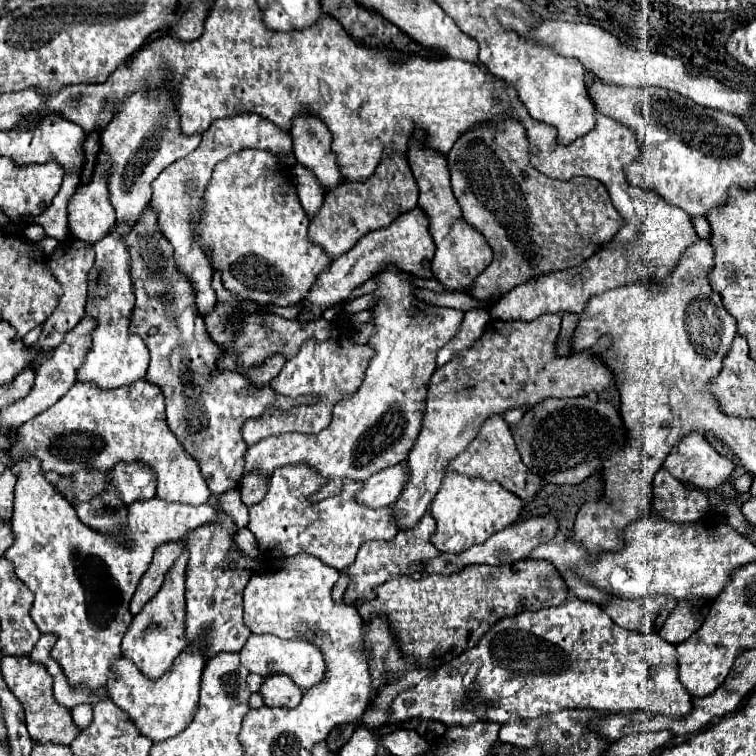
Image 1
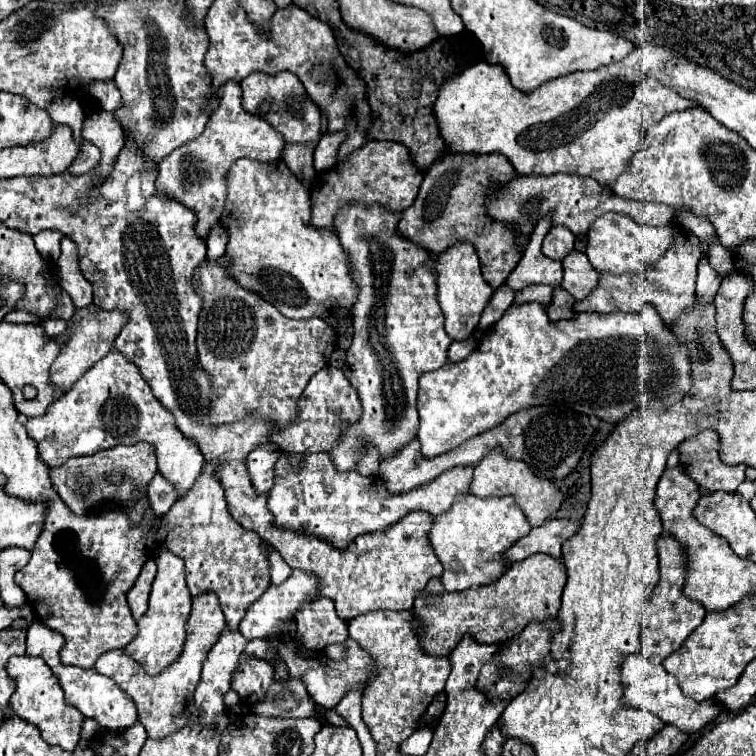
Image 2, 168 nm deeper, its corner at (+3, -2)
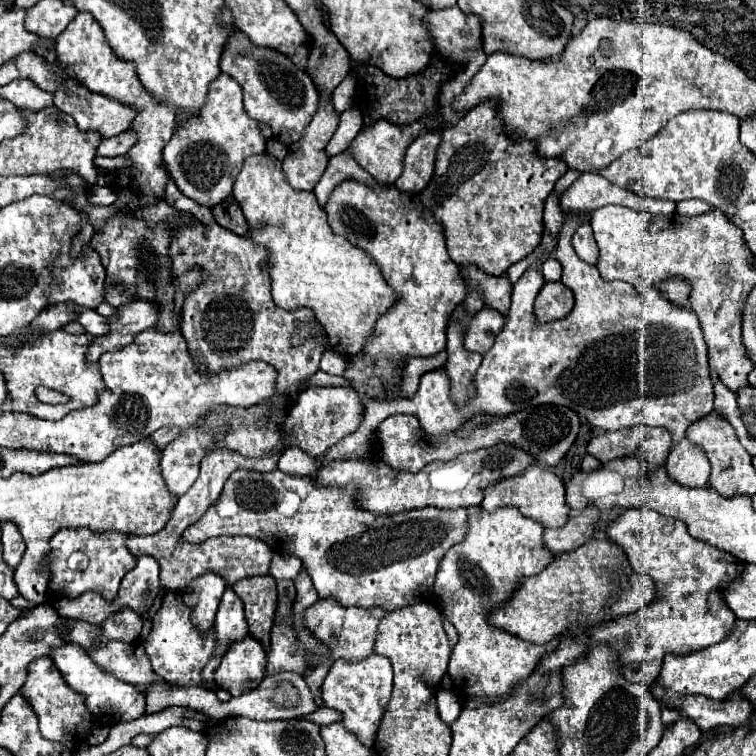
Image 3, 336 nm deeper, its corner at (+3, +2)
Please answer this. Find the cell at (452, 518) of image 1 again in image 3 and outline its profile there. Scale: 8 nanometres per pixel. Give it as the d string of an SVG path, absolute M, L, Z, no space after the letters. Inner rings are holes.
M470 507L468 513L470 527L466 539L444 555L434 593L442 605L440 611L450 619L460 637L448 663L452 681L464 685L466 697L482 695L488 703L494 703L536 669L536 655L544 651L544 645L532 645L504 629L492 627L488 613L494 611L494 605L496 609L502 607L520 587L522 579L538 575L554 559L554 553L542 543L544 525L524 517L516 507L502 507L494 513L486 513L482 507Z

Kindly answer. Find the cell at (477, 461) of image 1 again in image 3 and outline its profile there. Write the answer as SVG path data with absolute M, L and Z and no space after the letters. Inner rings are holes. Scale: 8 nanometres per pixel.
M530 465L526 469L526 473L504 479L504 481L496 483L494 487L488 487L482 507L486 511L496 511L498 507L518 507L518 511L524 517L530 517L530 519L542 523L544 527L558 529L570 517L570 507L562 501L562 495L564 495L564 483L560 481L560 477L556 477L550 469L542 469L540 465Z

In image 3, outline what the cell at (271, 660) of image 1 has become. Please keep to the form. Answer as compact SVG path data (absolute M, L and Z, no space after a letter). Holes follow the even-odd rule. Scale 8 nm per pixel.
M370 655L360 663L336 661L322 683L322 695L326 707L342 713L344 727L348 727L348 731L352 731L368 749L372 749L384 707L388 707L388 699L392 695L392 663L380 655Z

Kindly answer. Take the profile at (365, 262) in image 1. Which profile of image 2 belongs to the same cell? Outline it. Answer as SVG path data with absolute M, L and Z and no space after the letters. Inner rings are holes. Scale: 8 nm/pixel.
M448 153L442 161L438 161L428 173L424 175L424 181L420 185L416 201L402 211L402 219L396 227L398 235L418 243L422 249L426 249L430 255L440 255L446 247L450 247L456 239L464 235L470 243L476 243L476 251L480 257L480 267L484 279L498 289L504 279L512 273L516 263L520 261L516 251L516 235L504 225L484 215L484 195L488 185L492 183L504 183L518 173L510 165L510 161L504 155L490 153L490 155L462 155L462 153Z

